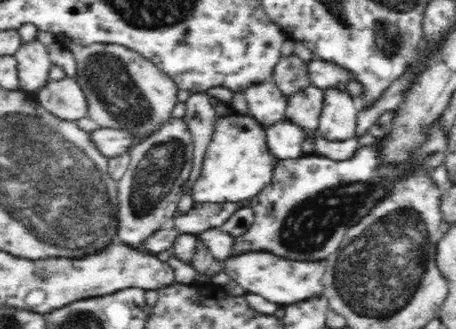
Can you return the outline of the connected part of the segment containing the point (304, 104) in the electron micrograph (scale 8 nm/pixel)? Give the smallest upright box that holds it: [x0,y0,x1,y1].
[285,86,323,131]

